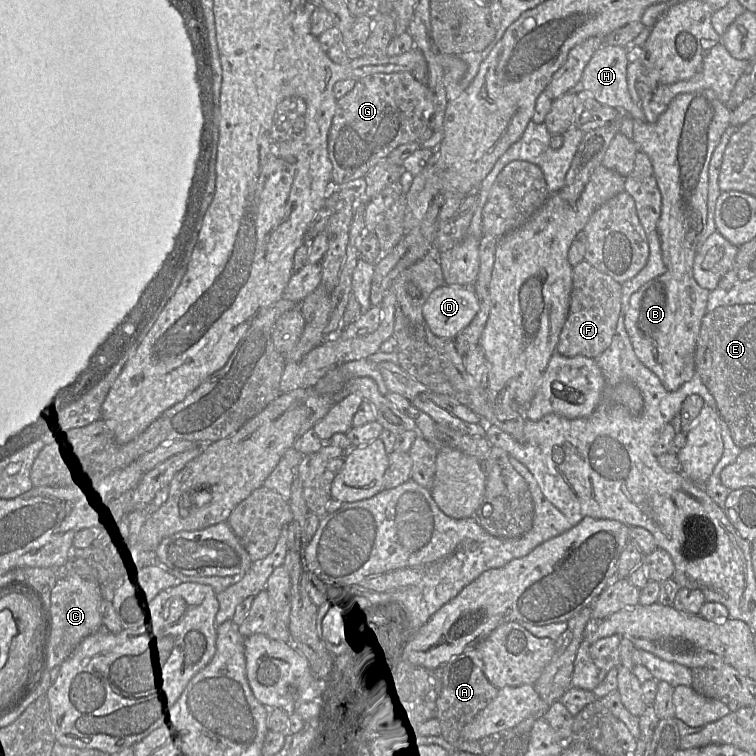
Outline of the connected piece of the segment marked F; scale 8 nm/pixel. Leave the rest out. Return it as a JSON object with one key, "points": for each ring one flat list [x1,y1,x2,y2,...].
{"points":[[581,261,572,269,572,290,567,319,559,335,556,352,569,358,584,356,595,359,611,344,616,331,621,310,622,286,610,276,598,271,586,261]]}

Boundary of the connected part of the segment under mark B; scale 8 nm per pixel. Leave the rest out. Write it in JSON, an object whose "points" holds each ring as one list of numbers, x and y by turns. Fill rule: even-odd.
{"points":[[705,89,677,95,655,123,633,119,632,140,649,157,661,192,657,231,666,272,632,294,624,322,637,358,670,392,696,374,696,347,710,291,696,282,693,264,707,223,710,159,730,126,731,113,713,90]]}

